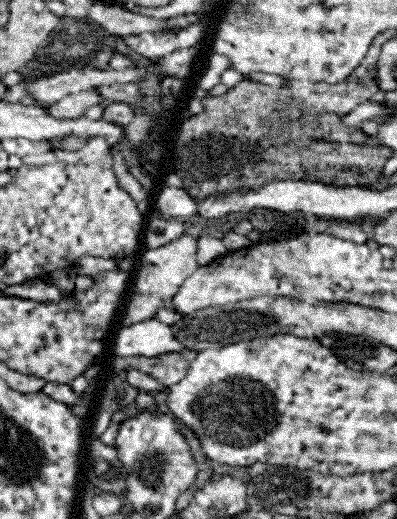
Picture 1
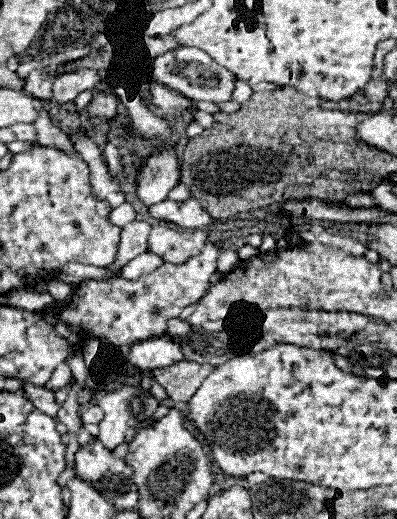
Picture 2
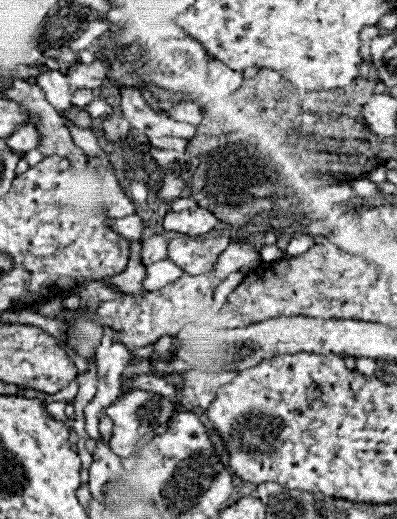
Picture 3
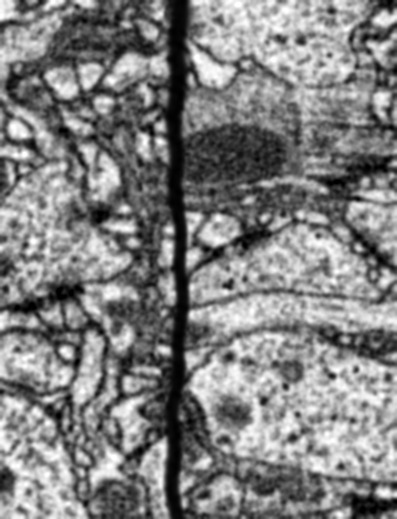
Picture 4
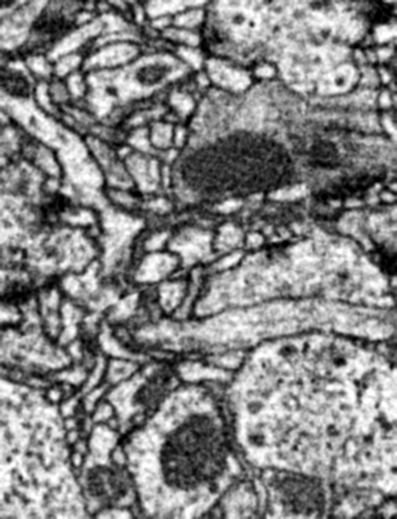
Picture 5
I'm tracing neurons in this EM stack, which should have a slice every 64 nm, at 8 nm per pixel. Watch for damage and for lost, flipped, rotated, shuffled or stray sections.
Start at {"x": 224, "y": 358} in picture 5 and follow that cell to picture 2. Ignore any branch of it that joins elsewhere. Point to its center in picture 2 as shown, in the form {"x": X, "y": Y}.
{"x": 181, "y": 380}

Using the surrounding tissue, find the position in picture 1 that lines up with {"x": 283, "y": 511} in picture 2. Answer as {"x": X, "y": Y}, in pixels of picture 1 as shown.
{"x": 282, "y": 500}

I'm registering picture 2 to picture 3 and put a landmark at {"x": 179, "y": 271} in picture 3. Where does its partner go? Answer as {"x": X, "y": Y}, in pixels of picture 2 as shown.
{"x": 167, "y": 260}

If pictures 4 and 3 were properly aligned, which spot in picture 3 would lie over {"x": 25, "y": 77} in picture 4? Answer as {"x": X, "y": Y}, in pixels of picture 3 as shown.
{"x": 26, "y": 76}

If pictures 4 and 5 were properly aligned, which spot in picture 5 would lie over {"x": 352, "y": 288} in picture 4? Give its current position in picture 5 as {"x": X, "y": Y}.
{"x": 373, "y": 298}

